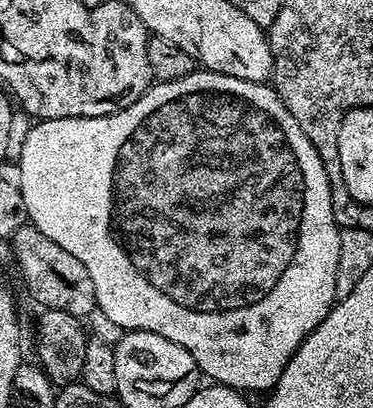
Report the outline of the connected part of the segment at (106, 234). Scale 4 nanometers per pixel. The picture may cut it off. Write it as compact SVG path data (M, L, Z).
M195 68L180 80L154 82L150 89L144 92L144 96L140 96L140 100L136 100L136 104L132 104L115 114L96 116L95 118L44 118L35 121L30 127L26 141L24 141L22 156L16 167L18 167L16 180L22 185L24 192L27 219L36 228L40 228L46 236L56 240L56 244L60 244L60 248L64 248L64 252L72 252L72 256L76 256L76 260L80 260L80 264L84 264L84 268L88 268L88 276L92 276L92 284L98 301L97 309L100 314L102 310L103 316L112 325L122 326L123 331L147 330L148 332L156 332L160 336L180 344L194 357L199 371L205 377L207 374L210 377L207 379L213 380L215 383L230 386L239 392L251 392L250 390L269 392L273 390L274 385L280 380L288 360L300 348L302 341L326 319L328 312L336 304L336 264L340 260L340 236L338 235L340 227L332 212L332 196L328 188L328 176L324 172L324 164L320 160L316 148L312 148L308 136L304 136L300 124L296 124L292 112L288 112L285 104L278 99L273 85L249 82L248 80L240 80L236 76L217 74L214 70Z

